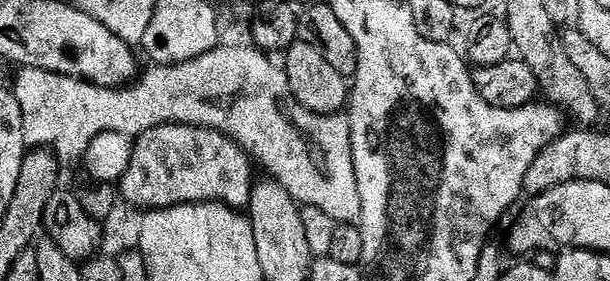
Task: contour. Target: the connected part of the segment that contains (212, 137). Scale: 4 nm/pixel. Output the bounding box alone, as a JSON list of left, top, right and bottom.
[120,122,256,212]

